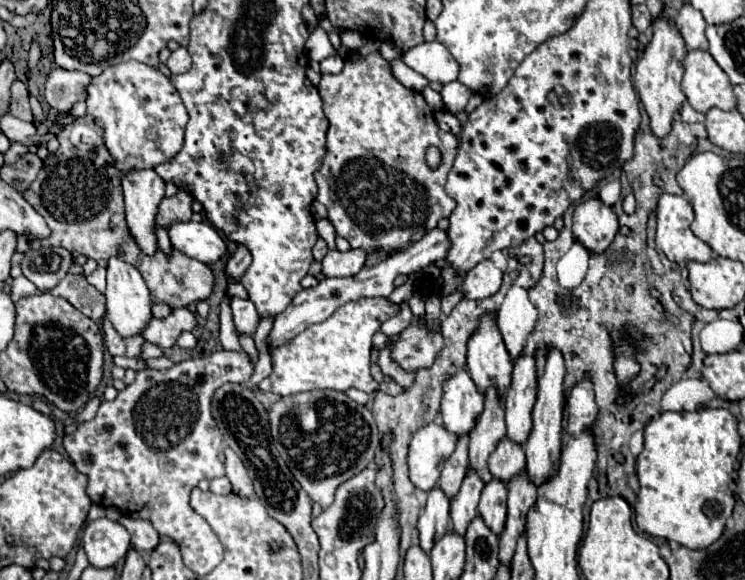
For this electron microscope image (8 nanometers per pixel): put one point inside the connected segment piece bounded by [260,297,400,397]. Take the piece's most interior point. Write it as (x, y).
(335, 354)

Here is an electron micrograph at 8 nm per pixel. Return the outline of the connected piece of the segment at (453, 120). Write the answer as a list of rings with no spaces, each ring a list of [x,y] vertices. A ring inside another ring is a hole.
[[[438,111],[435,112],[435,117],[439,127],[444,131],[448,131],[454,135],[458,134],[461,131],[461,125],[455,115],[447,111]]]

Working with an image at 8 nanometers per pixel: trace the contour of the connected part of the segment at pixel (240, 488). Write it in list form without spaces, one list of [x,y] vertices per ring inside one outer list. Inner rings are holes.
[[[224,449],[226,453],[226,477],[230,479],[232,487],[234,487],[234,493],[240,495],[240,497],[248,497],[248,499],[254,499],[256,497],[256,491],[254,491],[254,485],[252,485],[252,479],[248,477],[246,469],[244,469],[244,463],[240,461],[240,457],[232,451],[232,449]]]

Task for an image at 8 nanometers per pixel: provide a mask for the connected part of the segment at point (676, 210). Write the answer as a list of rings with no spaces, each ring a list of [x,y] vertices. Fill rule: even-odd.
[[[664,193],[658,199],[656,247],[664,251],[664,255],[674,263],[682,261],[708,263],[714,257],[712,249],[690,231],[692,219],[694,219],[692,205],[684,197]]]

